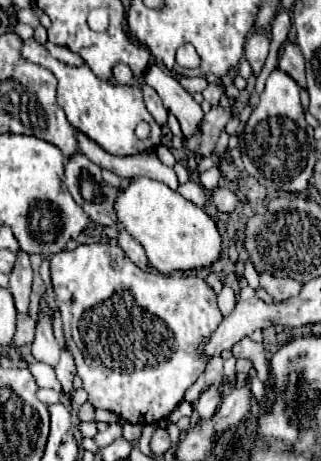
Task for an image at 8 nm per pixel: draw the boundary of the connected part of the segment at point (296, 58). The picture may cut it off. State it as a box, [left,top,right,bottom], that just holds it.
[279,42,305,86]

